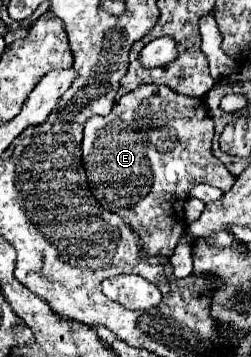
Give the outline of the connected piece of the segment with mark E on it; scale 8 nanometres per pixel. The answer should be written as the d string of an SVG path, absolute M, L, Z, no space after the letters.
M150 83L122 95L106 117L90 117L84 125L82 165L86 169L88 187L102 207L126 219L138 235L144 255L172 255L178 239L186 231L180 205L188 199L188 191L194 183L214 185L222 191L228 191L234 185L234 175L212 153L212 119L210 115L202 117L198 109L204 109L206 113L204 97L178 95L166 85Z

